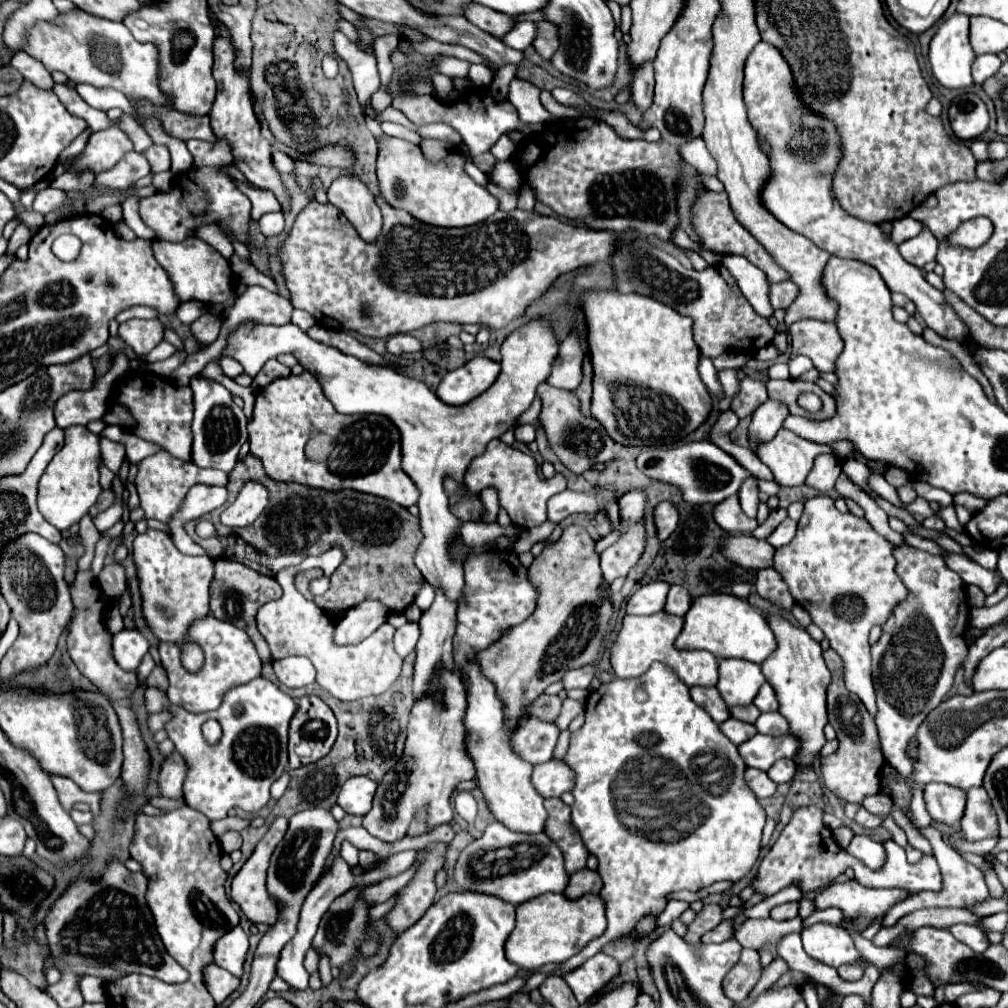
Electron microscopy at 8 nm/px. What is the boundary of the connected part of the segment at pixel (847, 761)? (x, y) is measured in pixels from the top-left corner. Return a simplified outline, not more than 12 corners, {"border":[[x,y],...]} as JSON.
{"border":[[831,671],[829,723],[839,749],[821,757],[825,787],[849,803],[881,793],[875,717]]}

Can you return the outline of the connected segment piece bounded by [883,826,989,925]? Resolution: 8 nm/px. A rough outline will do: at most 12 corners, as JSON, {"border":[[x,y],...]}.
{"border":[[922,831],[939,863],[943,889],[919,891],[891,907],[883,925],[915,909],[971,909],[989,897],[983,873]]}

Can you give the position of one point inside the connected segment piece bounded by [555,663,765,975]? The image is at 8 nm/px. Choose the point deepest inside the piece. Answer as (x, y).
(635, 748)

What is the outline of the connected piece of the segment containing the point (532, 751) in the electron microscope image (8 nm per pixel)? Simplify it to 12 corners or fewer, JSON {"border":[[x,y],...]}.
{"border":[[531,717],[517,727],[511,747],[537,765],[551,759],[559,729]]}

